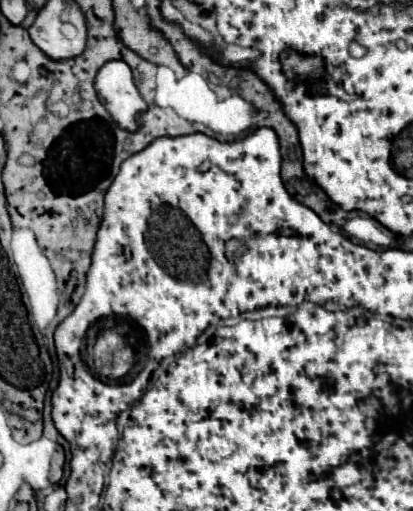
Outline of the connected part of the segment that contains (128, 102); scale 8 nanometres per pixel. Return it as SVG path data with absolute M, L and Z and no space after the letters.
M122 59L106 61L96 75L96 91L112 119L120 127L136 131L140 125L138 117L148 109L148 105L134 85L130 65Z

